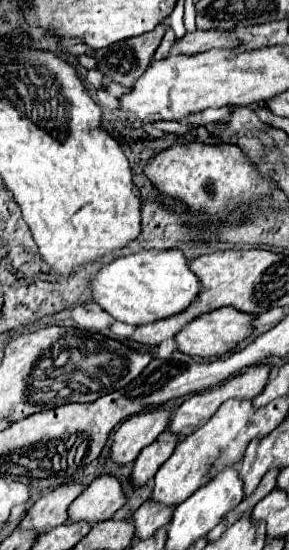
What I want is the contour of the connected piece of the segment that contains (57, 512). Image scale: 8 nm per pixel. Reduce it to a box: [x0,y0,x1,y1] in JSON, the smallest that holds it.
[19,483,85,533]

